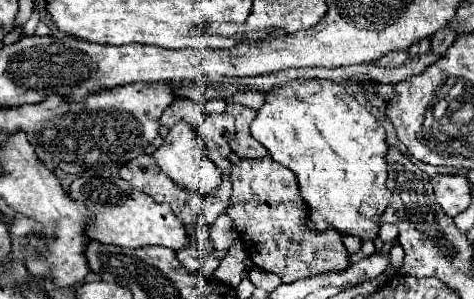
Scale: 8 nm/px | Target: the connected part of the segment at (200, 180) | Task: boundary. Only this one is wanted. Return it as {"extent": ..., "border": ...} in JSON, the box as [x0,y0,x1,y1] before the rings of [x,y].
{"extent":[154,120,220,198],"border":[[[180,120],[164,138],[164,144],[154,152],[154,158],[158,162],[158,166],[164,168],[164,172],[176,180],[178,184],[182,184],[184,188],[198,192],[198,196],[206,198],[208,194],[212,194],[218,186],[220,186],[220,170],[218,166],[208,158],[208,152],[204,148],[204,144],[198,138],[198,132],[186,122]]]}

